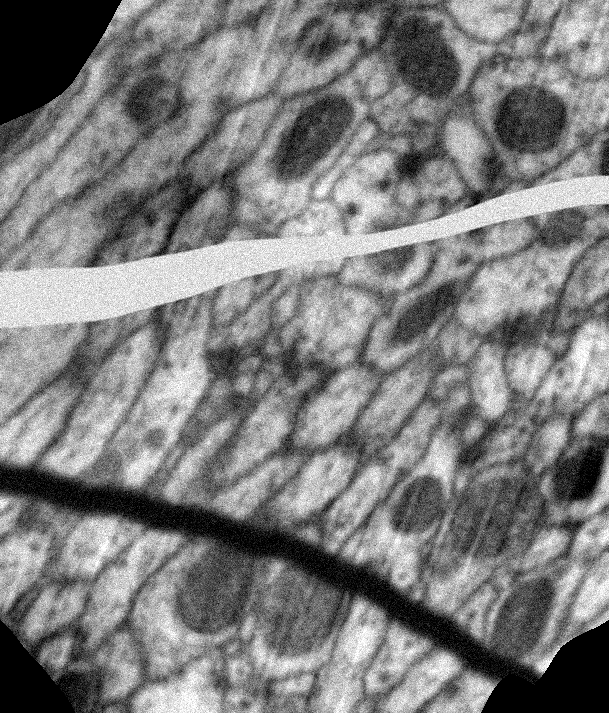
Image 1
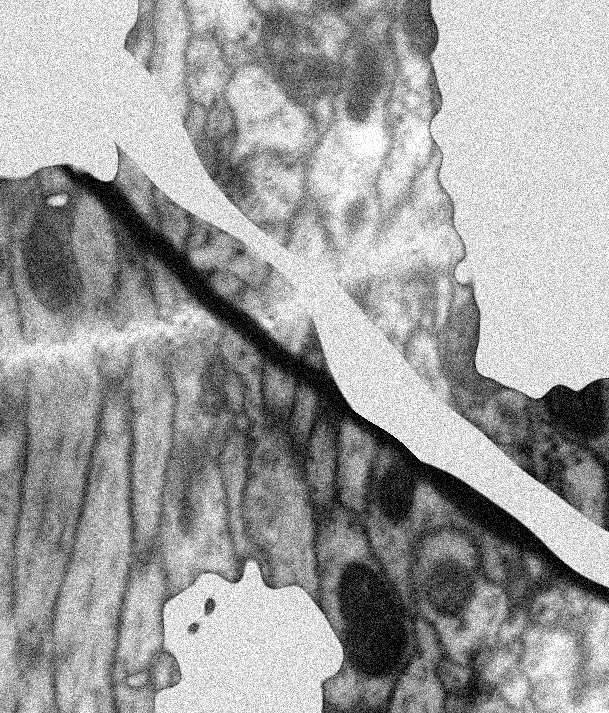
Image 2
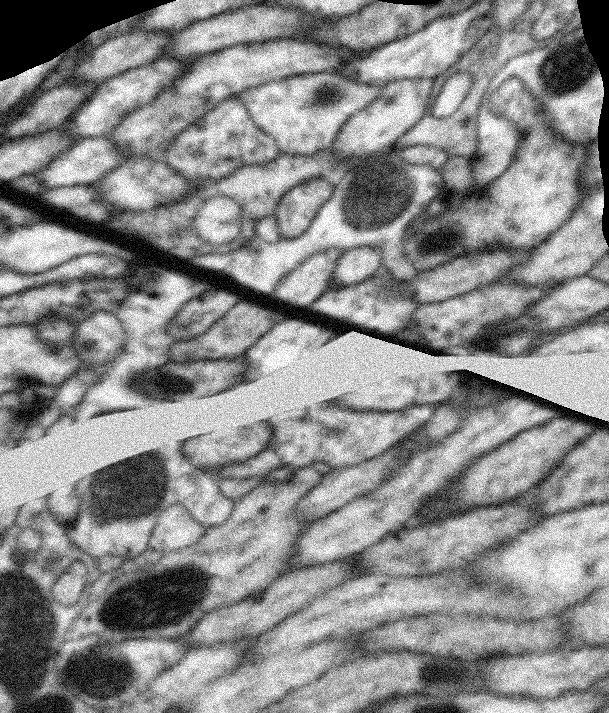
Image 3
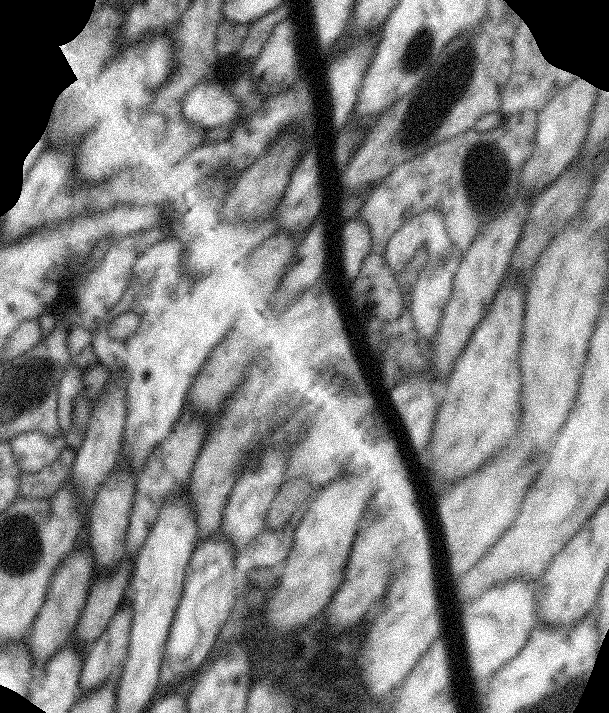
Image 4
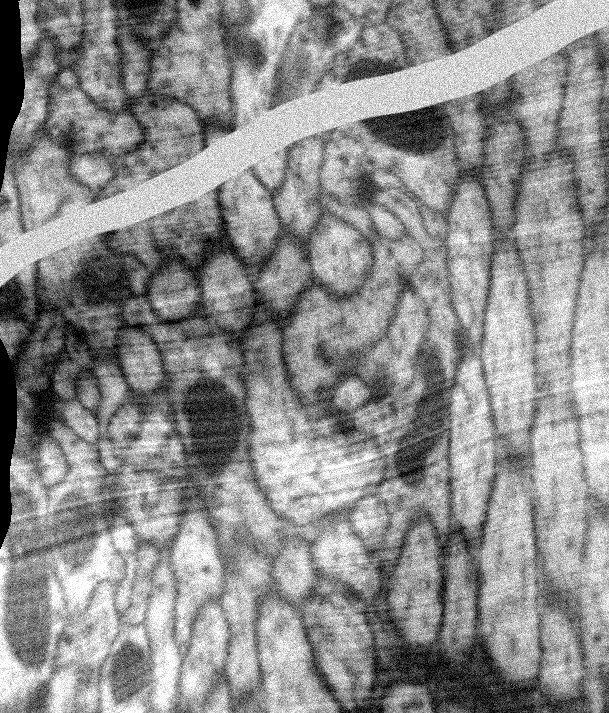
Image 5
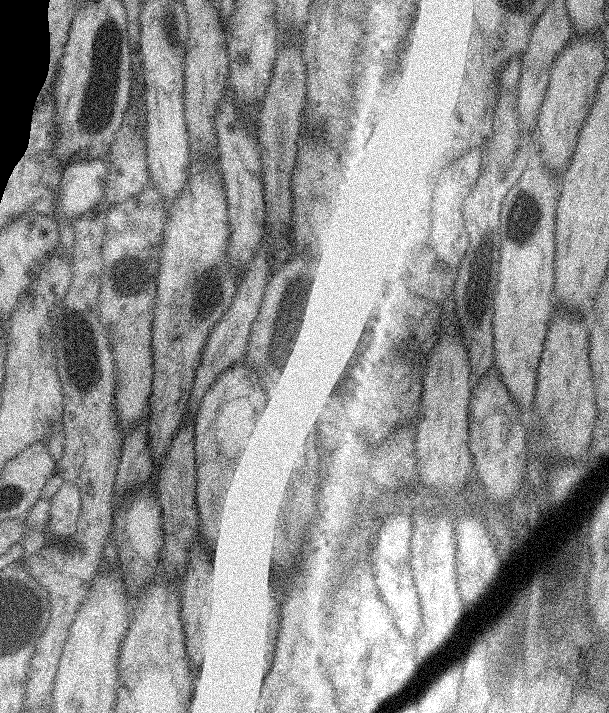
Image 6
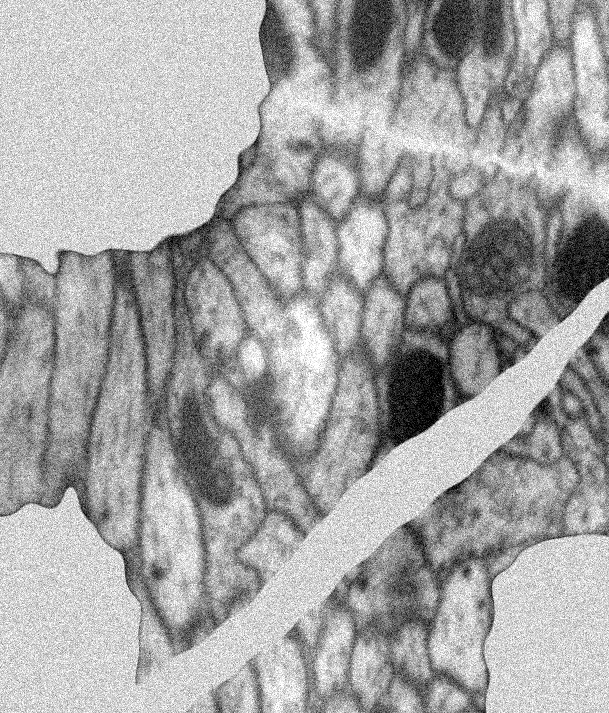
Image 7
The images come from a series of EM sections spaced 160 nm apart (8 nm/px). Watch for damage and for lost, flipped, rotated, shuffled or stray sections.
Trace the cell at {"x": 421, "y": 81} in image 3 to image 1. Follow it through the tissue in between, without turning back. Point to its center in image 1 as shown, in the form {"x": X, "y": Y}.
{"x": 336, "y": 696}

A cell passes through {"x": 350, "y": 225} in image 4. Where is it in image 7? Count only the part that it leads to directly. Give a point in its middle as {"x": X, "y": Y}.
{"x": 267, "y": 233}

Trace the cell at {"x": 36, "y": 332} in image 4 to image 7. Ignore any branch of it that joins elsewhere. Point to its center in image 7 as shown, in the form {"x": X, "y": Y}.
{"x": 569, "y": 379}

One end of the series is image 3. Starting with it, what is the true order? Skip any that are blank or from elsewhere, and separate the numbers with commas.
3, 1, 2, 7, 5, 4, 6

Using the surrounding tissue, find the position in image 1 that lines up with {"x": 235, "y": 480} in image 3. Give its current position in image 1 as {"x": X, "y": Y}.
{"x": 292, "y": 321}

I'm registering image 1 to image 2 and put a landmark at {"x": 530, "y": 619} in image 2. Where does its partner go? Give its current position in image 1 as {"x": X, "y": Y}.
{"x": 338, "y": 689}

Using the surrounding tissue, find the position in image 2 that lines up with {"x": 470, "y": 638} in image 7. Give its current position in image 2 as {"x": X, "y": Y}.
{"x": 431, "y": 673}

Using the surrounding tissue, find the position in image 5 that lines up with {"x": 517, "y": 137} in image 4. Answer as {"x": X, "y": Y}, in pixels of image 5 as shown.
{"x": 373, "y": 46}

